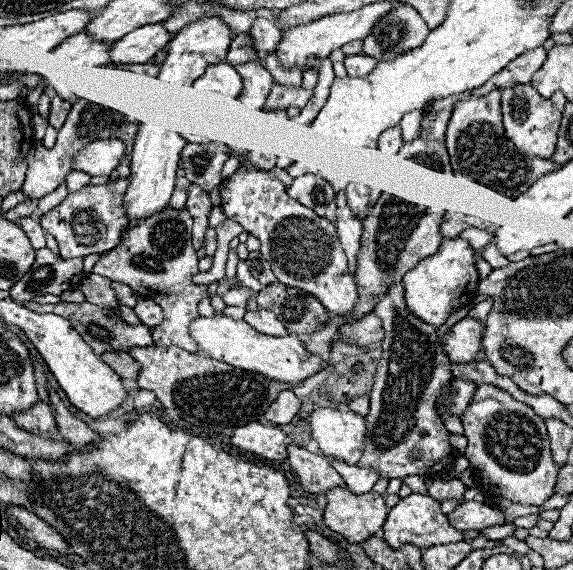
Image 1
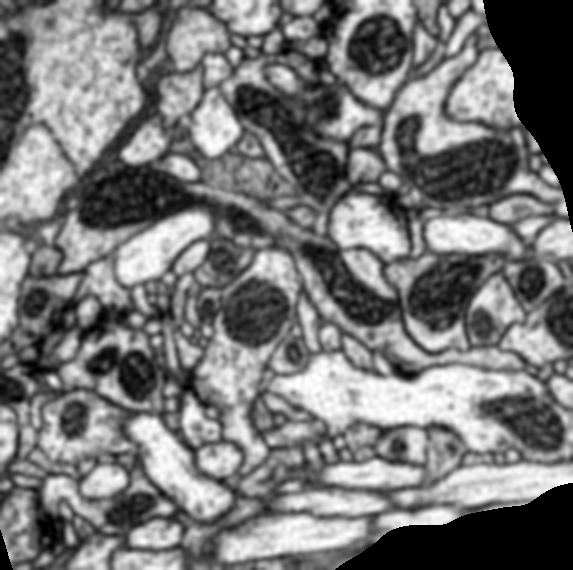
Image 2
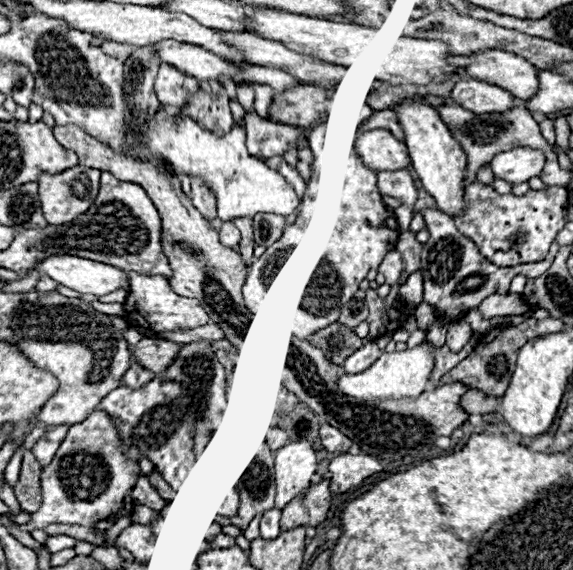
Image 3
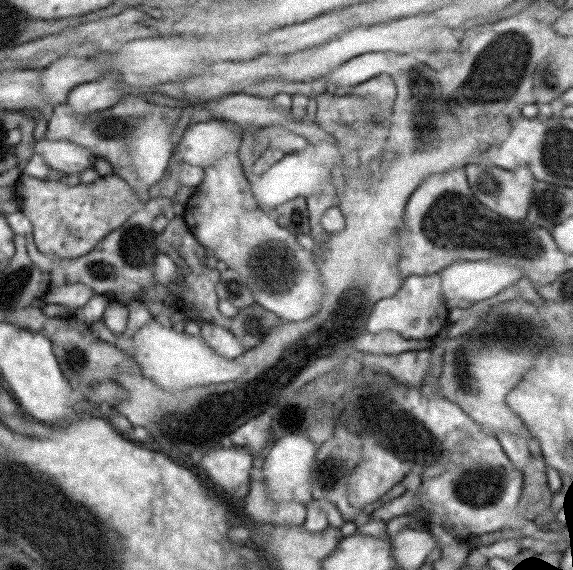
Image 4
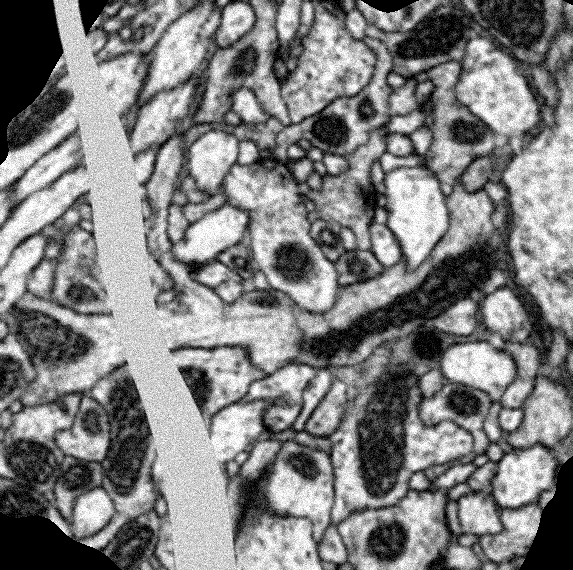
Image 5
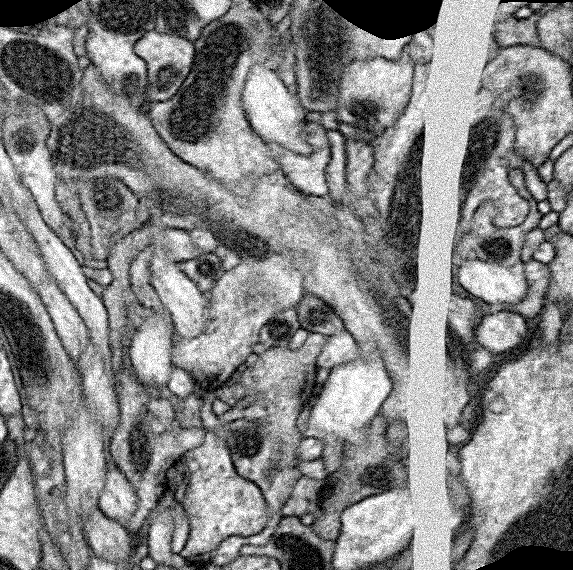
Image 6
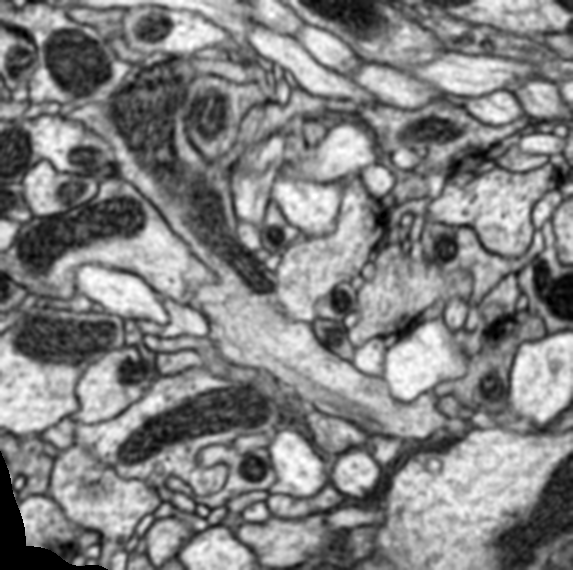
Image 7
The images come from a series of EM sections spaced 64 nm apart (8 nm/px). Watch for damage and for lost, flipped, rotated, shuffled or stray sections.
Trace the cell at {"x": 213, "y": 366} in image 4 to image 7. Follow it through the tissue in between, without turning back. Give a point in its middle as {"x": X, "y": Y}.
{"x": 429, "y": 355}

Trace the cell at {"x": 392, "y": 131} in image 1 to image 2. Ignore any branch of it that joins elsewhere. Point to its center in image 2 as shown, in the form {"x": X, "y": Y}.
{"x": 360, "y": 356}

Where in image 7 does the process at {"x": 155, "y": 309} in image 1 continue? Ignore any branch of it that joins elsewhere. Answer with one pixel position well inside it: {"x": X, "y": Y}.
{"x": 456, "y": 313}

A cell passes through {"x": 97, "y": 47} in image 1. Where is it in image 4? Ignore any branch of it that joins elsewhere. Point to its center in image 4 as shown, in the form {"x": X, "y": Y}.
{"x": 19, "y": 89}

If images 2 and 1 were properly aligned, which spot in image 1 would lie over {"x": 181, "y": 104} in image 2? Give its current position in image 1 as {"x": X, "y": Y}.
{"x": 312, "y": 464}

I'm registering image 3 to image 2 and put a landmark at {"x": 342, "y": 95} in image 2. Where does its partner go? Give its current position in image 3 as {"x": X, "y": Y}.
{"x": 138, "y": 431}

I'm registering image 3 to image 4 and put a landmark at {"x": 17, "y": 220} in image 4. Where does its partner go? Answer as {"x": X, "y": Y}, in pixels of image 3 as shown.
{"x": 569, "y": 230}

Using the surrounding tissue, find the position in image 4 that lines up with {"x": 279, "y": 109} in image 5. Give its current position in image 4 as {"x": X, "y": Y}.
{"x": 138, "y": 186}

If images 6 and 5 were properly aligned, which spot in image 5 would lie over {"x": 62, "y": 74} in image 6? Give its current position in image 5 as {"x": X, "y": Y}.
{"x": 1, "y": 386}

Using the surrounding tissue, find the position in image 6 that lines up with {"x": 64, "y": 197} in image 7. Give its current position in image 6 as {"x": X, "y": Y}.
{"x": 173, "y": 70}

